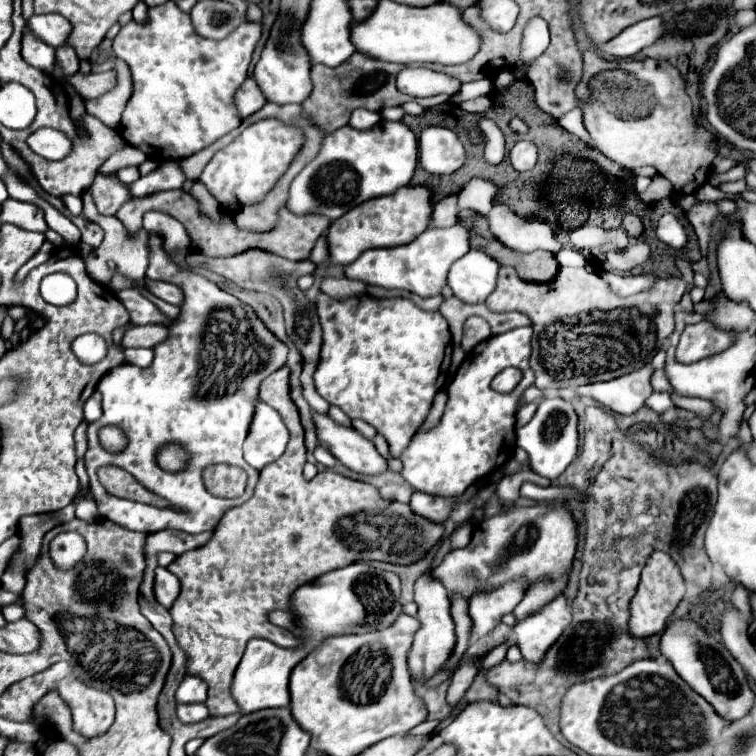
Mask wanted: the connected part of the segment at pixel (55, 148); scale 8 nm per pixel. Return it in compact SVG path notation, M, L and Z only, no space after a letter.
M47 128L33 132L27 138L27 144L31 146L33 152L37 152L47 160L61 160L71 150L71 142L63 132L47 130Z

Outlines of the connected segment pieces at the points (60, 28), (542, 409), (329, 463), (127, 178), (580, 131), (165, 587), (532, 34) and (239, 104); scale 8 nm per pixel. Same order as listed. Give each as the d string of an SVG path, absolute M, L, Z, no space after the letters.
M51 12L51 14L43 14L43 16L31 16L27 20L25 30L33 36L39 36L45 44L59 48L65 44L65 38L71 32L71 24L63 16Z
M543 398L531 422L515 430L515 444L527 454L533 454L533 472L541 474L547 480L555 480L577 456L577 414L571 402L561 398Z
M319 446L319 448L315 450L315 460L317 460L319 464L327 466L327 468L333 468L333 466L337 464L337 458L331 456L331 452L329 452L327 448L323 448L323 446Z
M127 166L127 168L121 168L121 170L117 172L117 176L119 176L121 182L131 184L131 182L135 182L141 174L139 174L139 168L137 168L137 166Z
M575 108L570 112L567 112L566 115L561 117L558 120L560 126L565 128L565 130L569 130L571 134L575 134L577 138L581 138L581 140L585 140L591 148L595 148L593 144L591 144L591 140L589 140L589 136L587 136L587 132L585 132L585 128L583 128L583 120L581 120L581 109Z
M167 568L155 570L155 584L153 584L155 600L161 602L165 608L171 608L173 600L179 596L179 580L175 574L171 574Z
M539 16L531 18L523 30L521 36L521 50L519 50L519 58L515 62L515 78L525 78L527 76L527 68L533 60L537 60L549 46L549 28L547 22Z
M247 78L241 84L241 88L235 92L235 100L233 102L235 102L237 114L241 116L241 120L245 120L247 116L257 112L265 104L265 98L263 98L257 82L253 78Z

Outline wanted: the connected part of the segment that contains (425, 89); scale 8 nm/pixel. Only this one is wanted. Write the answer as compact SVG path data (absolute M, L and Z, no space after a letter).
M403 68L397 76L397 88L409 96L435 96L455 94L461 82L453 76L433 72L429 68Z

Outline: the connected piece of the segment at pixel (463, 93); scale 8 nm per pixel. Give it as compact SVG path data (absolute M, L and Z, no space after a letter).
M484 78L482 80L462 84L462 88L457 94L452 95L449 101L452 104L459 105L463 100L473 99L480 95L487 95L493 92L494 86L491 80Z

